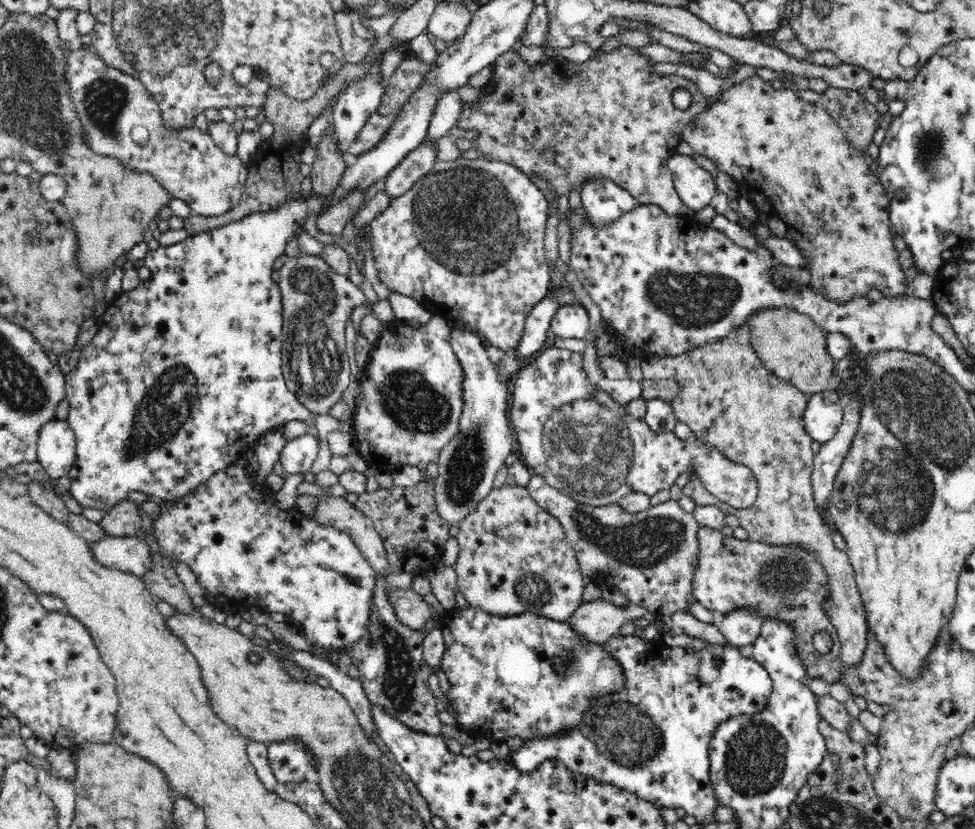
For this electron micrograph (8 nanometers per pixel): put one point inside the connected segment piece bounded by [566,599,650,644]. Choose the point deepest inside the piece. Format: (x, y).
(598, 621)

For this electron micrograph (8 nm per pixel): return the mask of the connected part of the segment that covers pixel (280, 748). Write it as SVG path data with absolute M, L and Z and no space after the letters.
M297 742L268 744L270 768L278 783L300 783L308 776L308 756Z

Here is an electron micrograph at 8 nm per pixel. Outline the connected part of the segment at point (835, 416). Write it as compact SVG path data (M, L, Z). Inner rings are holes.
M837 392L808 395L803 422L814 441L824 444L836 435L843 419L844 403Z

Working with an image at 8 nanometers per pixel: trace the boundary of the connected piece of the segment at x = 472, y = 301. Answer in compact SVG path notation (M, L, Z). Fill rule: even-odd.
M457 159L454 161L438 161L434 168L417 180L408 192L392 200L384 212L378 213L368 226L369 244L375 258L378 278L386 284L390 292L398 292L414 298L433 315L445 318L449 324L462 320L469 328L480 332L492 346L511 353L520 340L525 320L535 304L542 302L550 285L550 267L544 253L544 232L547 223L548 201L542 190L532 183L518 165L510 161L481 159Z

